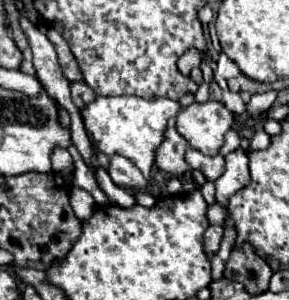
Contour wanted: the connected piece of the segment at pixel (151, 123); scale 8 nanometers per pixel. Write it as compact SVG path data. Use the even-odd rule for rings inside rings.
M120 95L120 97L96 97L92 103L86 103L78 109L84 129L92 141L92 163L88 169L94 173L98 167L98 153L106 155L124 155L136 163L136 167L146 175L150 175L150 169L156 159L158 147L166 139L166 129L168 129L168 119L176 117L180 111L180 103L168 97L154 97L154 99L144 99L144 97L134 97L134 95Z

